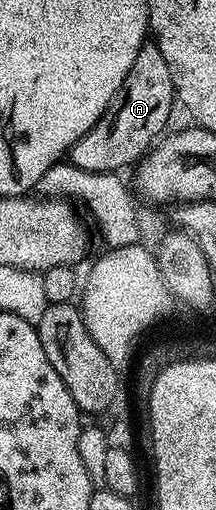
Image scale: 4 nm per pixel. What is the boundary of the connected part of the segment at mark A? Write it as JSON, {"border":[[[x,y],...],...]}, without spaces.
{"border":[[[147,42],[139,54],[135,54],[135,62],[131,65],[131,70],[127,70],[123,86],[99,122],[95,122],[95,126],[91,126],[91,130],[87,130],[87,134],[83,134],[83,138],[79,138],[79,142],[75,142],[69,149],[68,163],[88,172],[114,174],[120,173],[120,168],[125,168],[128,164],[136,165],[170,127],[168,124],[173,116],[173,104],[175,108],[171,69],[163,59],[163,50],[159,50],[155,42]]]}

